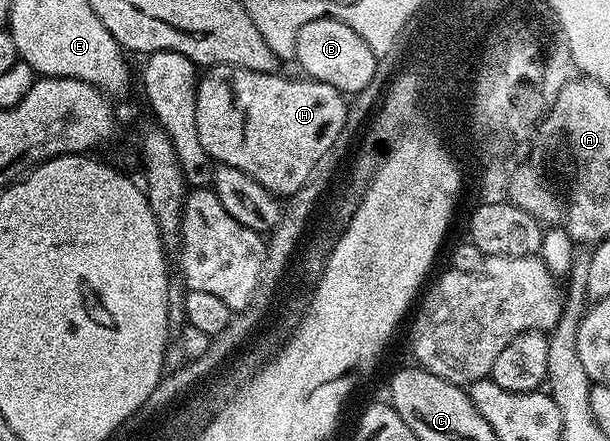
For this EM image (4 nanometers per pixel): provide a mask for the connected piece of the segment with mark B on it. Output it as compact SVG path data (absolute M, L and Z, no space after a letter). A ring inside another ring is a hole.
M330 16L308 21L300 29L294 42L294 56L307 78L332 85L345 95L355 95L364 89L372 81L378 64L377 55L368 48L368 43L350 25Z

